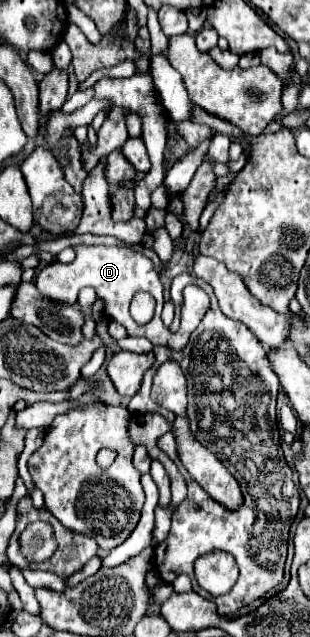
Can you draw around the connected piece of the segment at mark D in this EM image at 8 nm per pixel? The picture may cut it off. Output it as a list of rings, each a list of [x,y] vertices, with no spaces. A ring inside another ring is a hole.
[[[73,246],[75,250],[75,260],[71,264],[61,264],[57,261],[50,263],[37,274],[35,284],[41,290],[41,294],[45,294],[51,300],[57,302],[65,302],[65,304],[73,304],[77,302],[77,294],[83,286],[93,286],[95,292],[105,298],[105,314],[113,320],[117,320],[119,324],[125,326],[129,336],[145,336],[149,338],[153,344],[165,344],[169,340],[169,330],[165,328],[163,320],[161,320],[161,308],[163,308],[163,284],[159,280],[159,274],[153,268],[153,262],[149,258],[145,258],[143,254],[137,254],[128,247],[105,247],[105,246]],[[139,290],[147,290],[151,292],[151,296],[157,300],[155,306],[155,316],[149,324],[139,326],[131,314],[129,314],[129,302],[133,298],[135,292]]]

